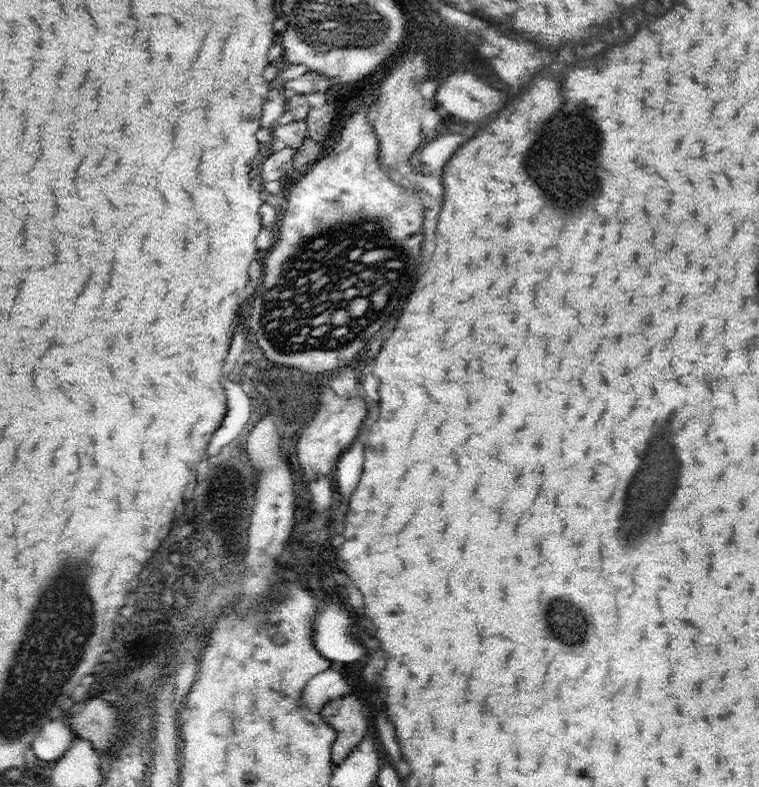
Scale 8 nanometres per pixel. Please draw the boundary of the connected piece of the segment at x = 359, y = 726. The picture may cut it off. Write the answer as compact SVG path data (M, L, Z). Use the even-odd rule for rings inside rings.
M341 696L327 702L321 710L321 716L327 724L337 730L337 740L331 746L331 762L339 764L361 740L365 734L365 716L361 714L361 700L357 696Z

